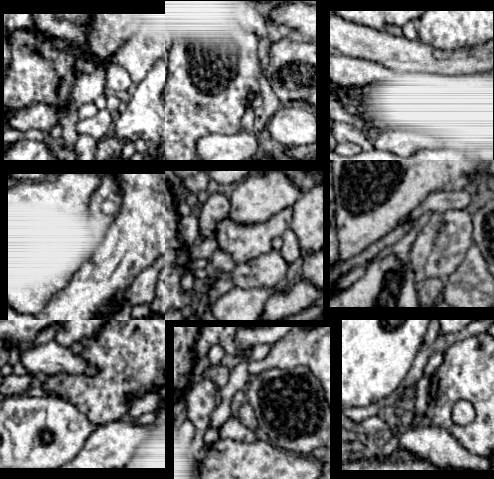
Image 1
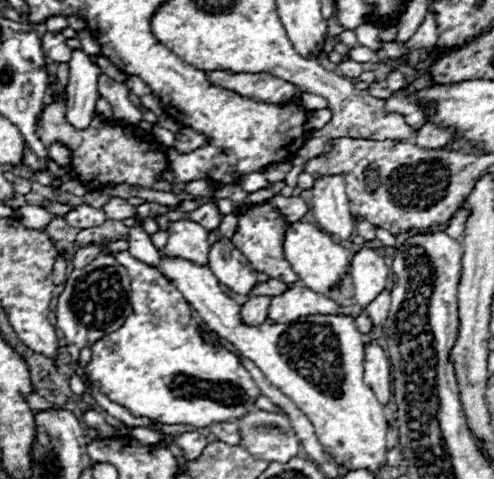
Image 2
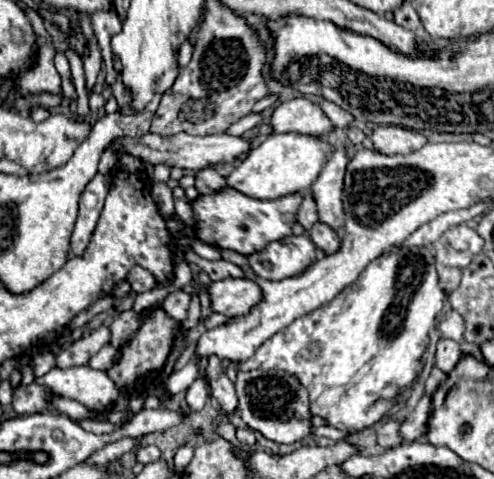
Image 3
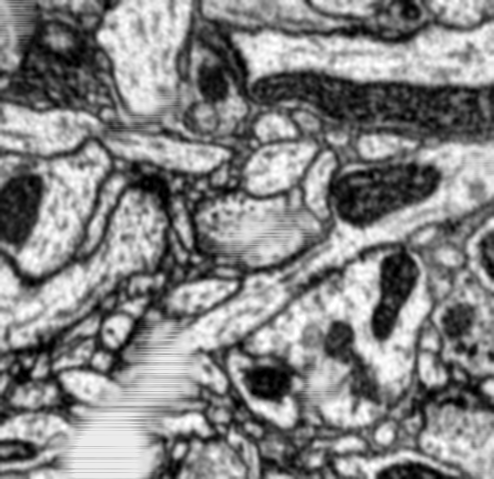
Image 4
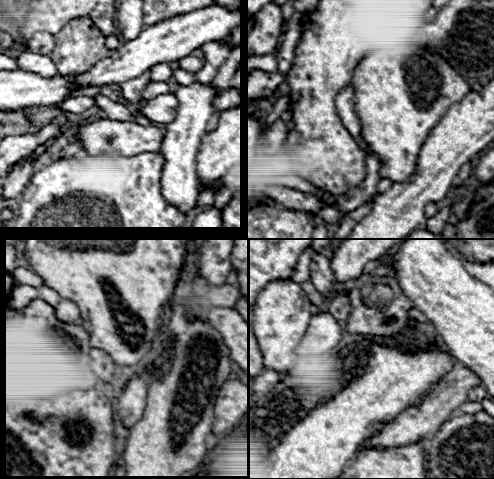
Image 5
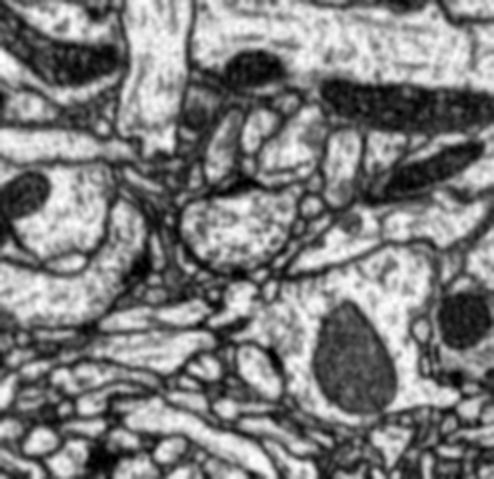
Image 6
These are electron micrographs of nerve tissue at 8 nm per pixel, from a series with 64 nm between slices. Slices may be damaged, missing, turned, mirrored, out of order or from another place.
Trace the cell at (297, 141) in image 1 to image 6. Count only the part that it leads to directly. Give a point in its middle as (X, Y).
(259, 125)

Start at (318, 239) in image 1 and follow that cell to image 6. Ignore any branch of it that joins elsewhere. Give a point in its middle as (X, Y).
(344, 152)

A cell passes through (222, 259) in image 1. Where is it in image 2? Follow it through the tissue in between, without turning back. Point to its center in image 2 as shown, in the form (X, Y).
(227, 227)

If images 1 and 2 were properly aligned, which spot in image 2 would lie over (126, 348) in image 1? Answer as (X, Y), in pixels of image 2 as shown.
(108, 142)

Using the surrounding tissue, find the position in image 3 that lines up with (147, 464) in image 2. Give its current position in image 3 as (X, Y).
(463, 379)

